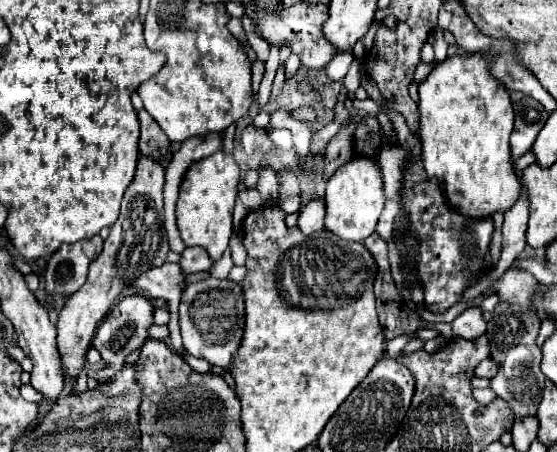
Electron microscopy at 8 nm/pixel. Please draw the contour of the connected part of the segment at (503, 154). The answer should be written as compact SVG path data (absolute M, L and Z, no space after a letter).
M467 54L467 56L451 56L445 62L437 64L435 70L427 76L425 82L419 84L419 138L421 138L421 150L423 150L423 166L427 176L433 176L439 180L441 188L445 186L445 196L449 196L449 204L453 208L457 208L463 216L469 218L491 218L497 212L507 212L517 198L521 196L521 182L515 174L513 162L511 162L511 152L509 152L509 134L513 130L513 108L511 108L511 100L507 90L499 84L499 80L495 80L489 74L489 64L487 58L483 58L481 54Z

